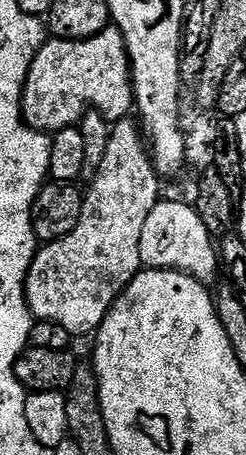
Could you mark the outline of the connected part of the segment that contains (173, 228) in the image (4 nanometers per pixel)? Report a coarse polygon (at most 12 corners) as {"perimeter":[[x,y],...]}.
{"perimeter":[[163,198],[141,229],[141,265],[210,285],[216,241],[194,207]]}

